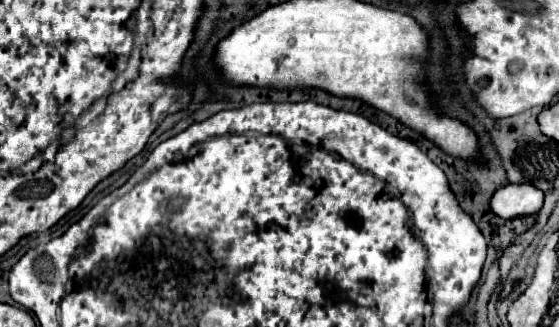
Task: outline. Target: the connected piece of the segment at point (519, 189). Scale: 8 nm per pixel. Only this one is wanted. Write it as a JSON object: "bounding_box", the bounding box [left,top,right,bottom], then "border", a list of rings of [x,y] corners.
{"bounding_box":[491,184,543,220],"border":[[[503,184],[491,198],[493,214],[509,220],[537,214],[543,204],[543,192],[531,184]]]}

